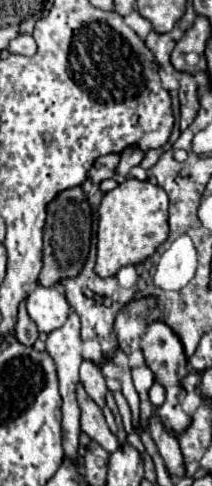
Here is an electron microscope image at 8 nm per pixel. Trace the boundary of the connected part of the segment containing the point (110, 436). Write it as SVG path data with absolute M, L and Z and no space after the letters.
M78 385L78 405L80 405L80 411L82 411L82 417L80 417L80 423L82 423L82 431L94 439L96 443L100 443L108 453L114 453L120 443L116 439L116 435L108 429L106 425L106 419L102 415L102 409L92 401L88 399L88 393L84 391L82 385Z

